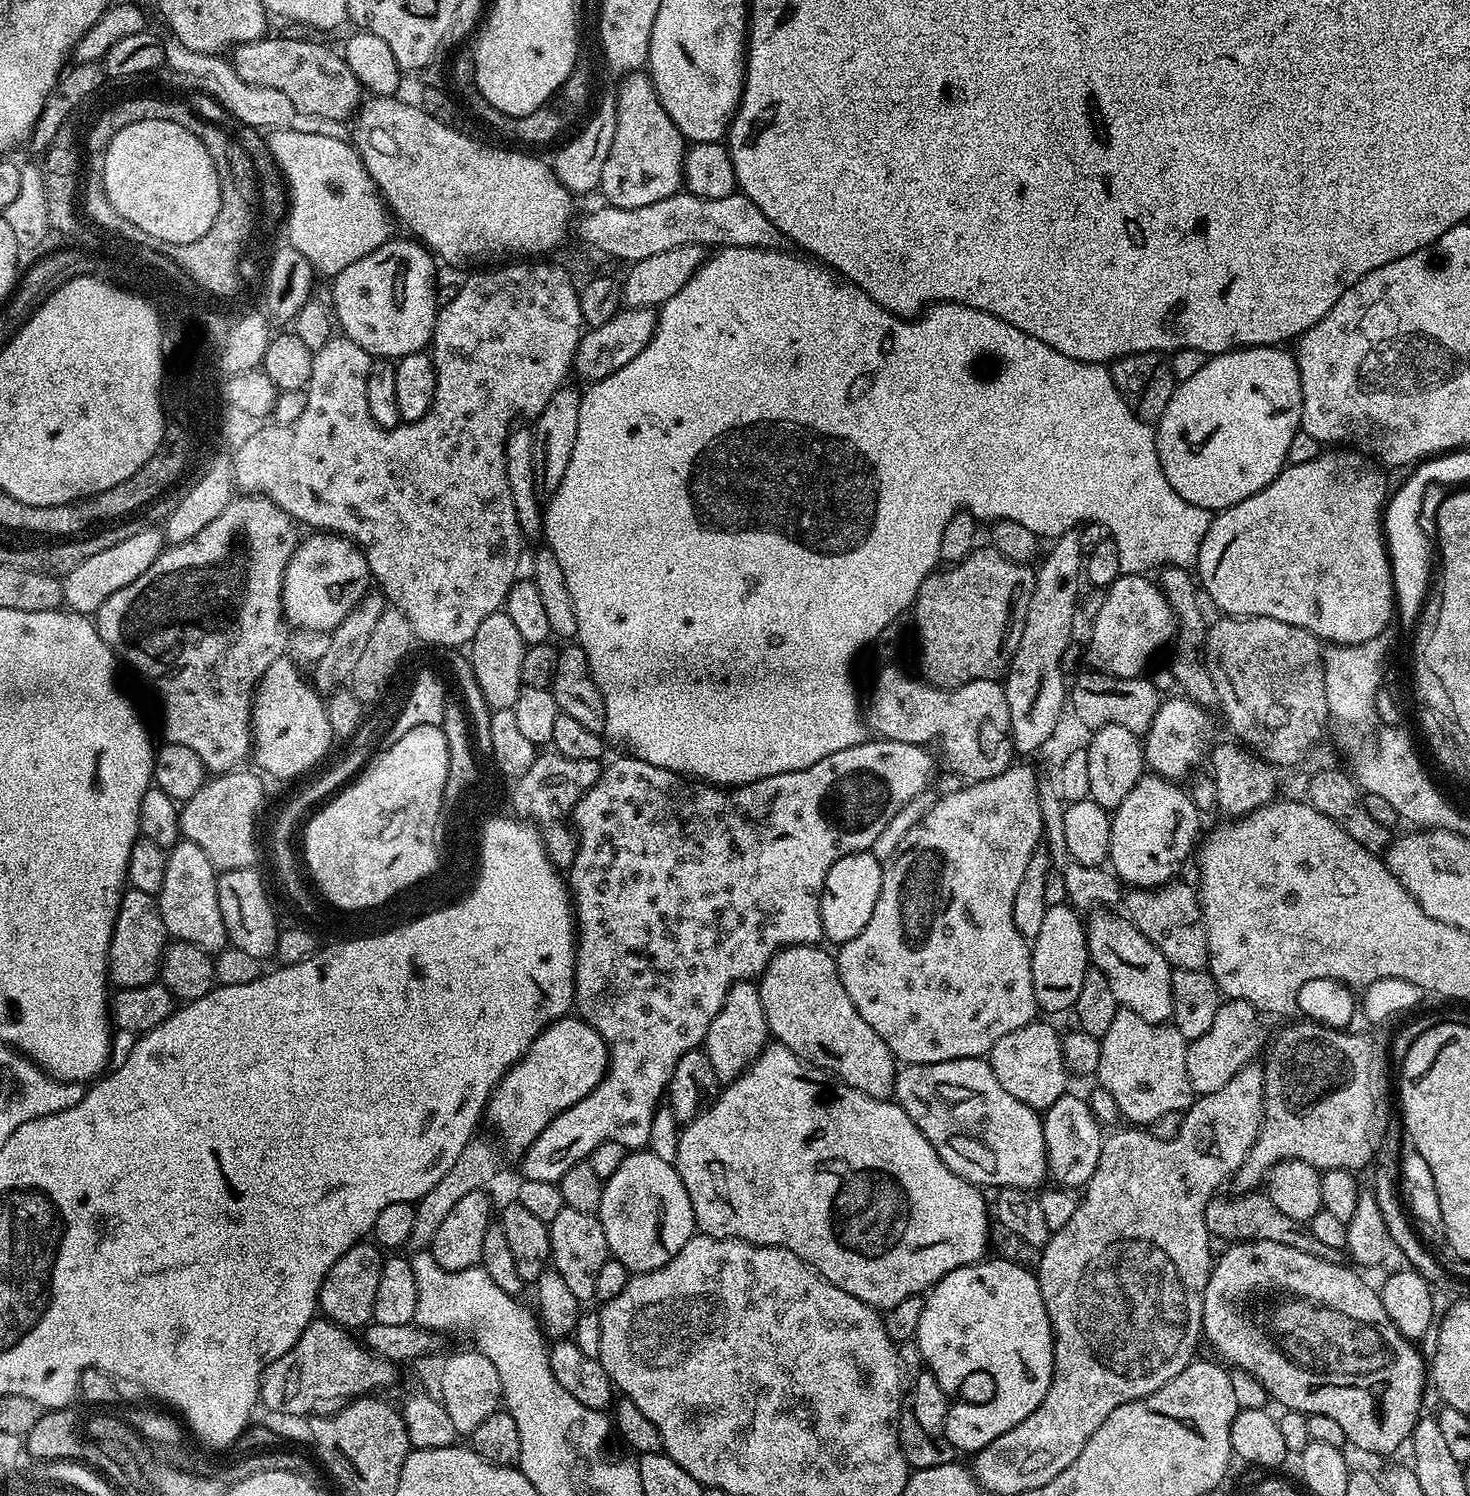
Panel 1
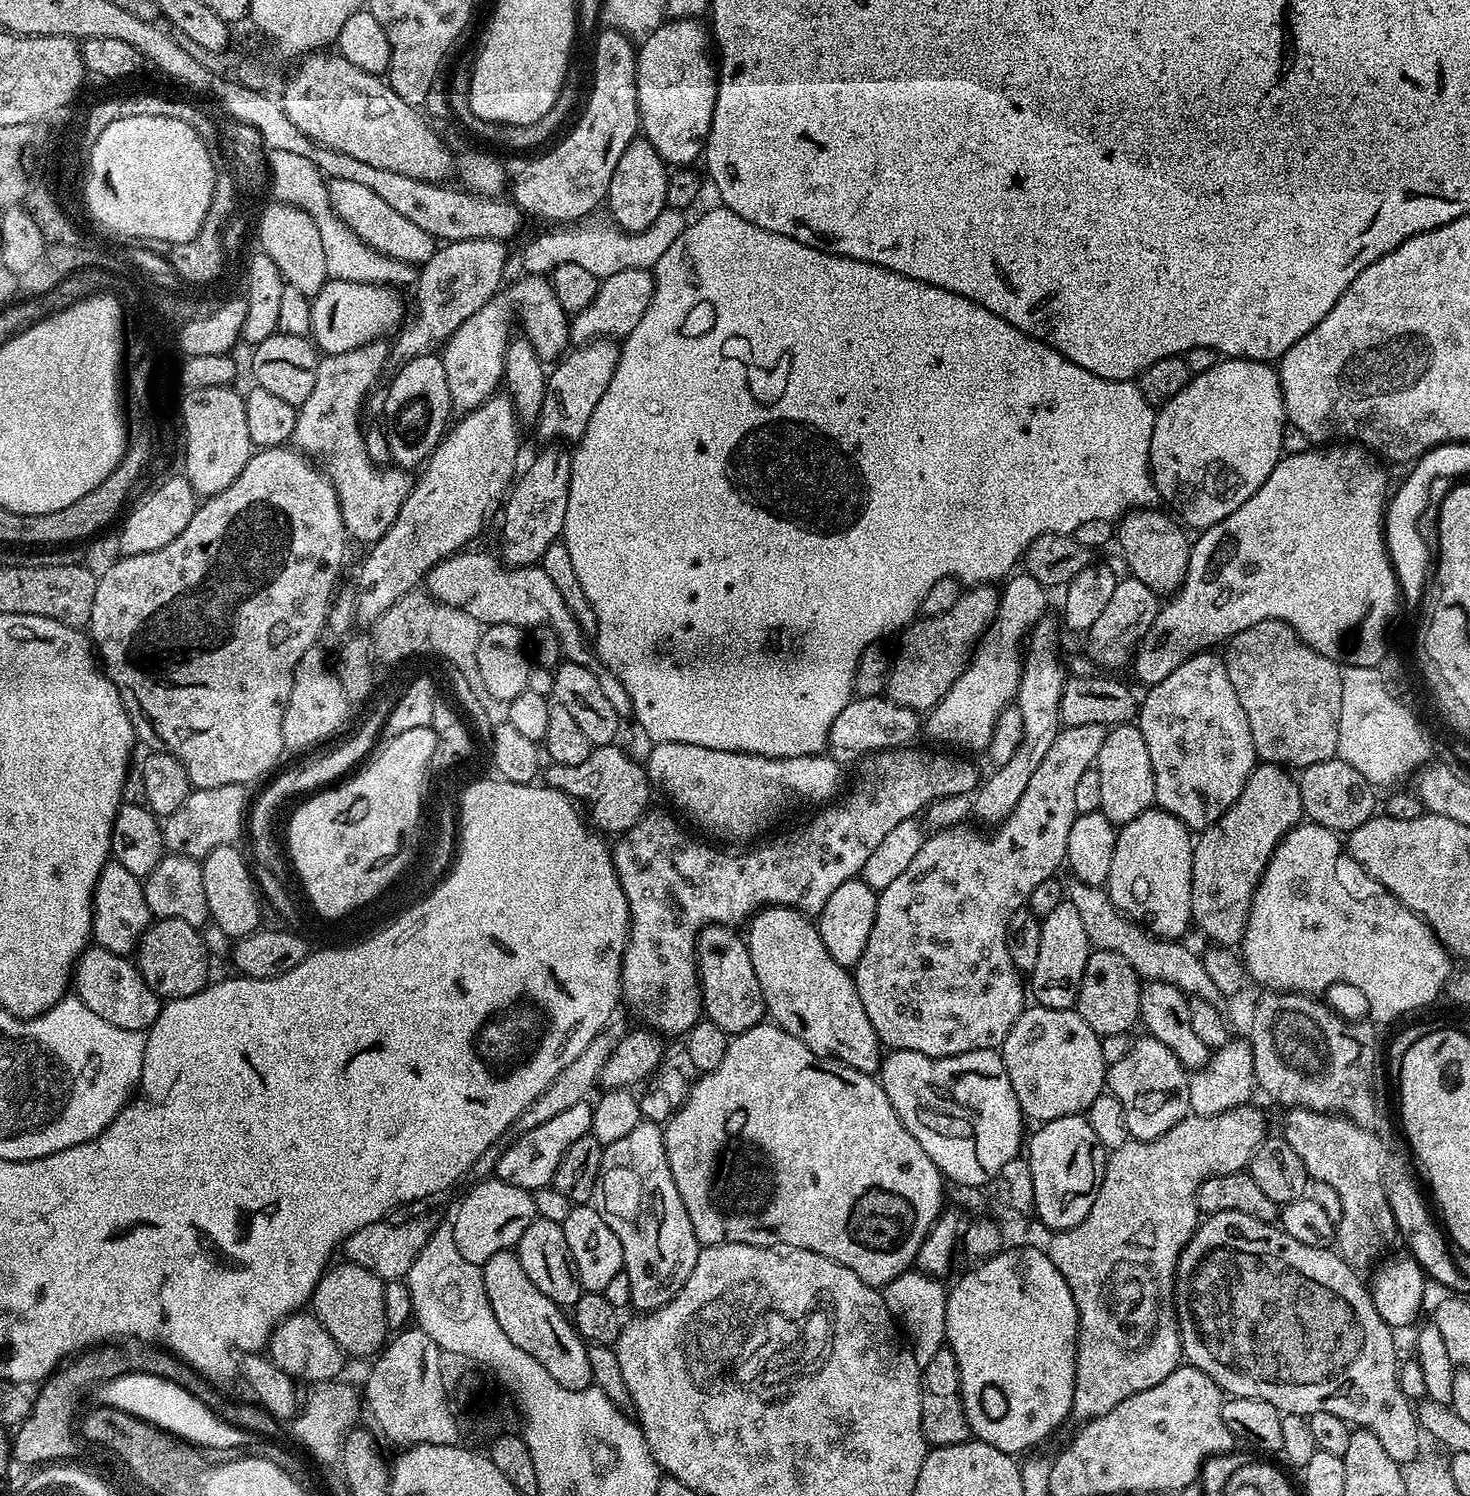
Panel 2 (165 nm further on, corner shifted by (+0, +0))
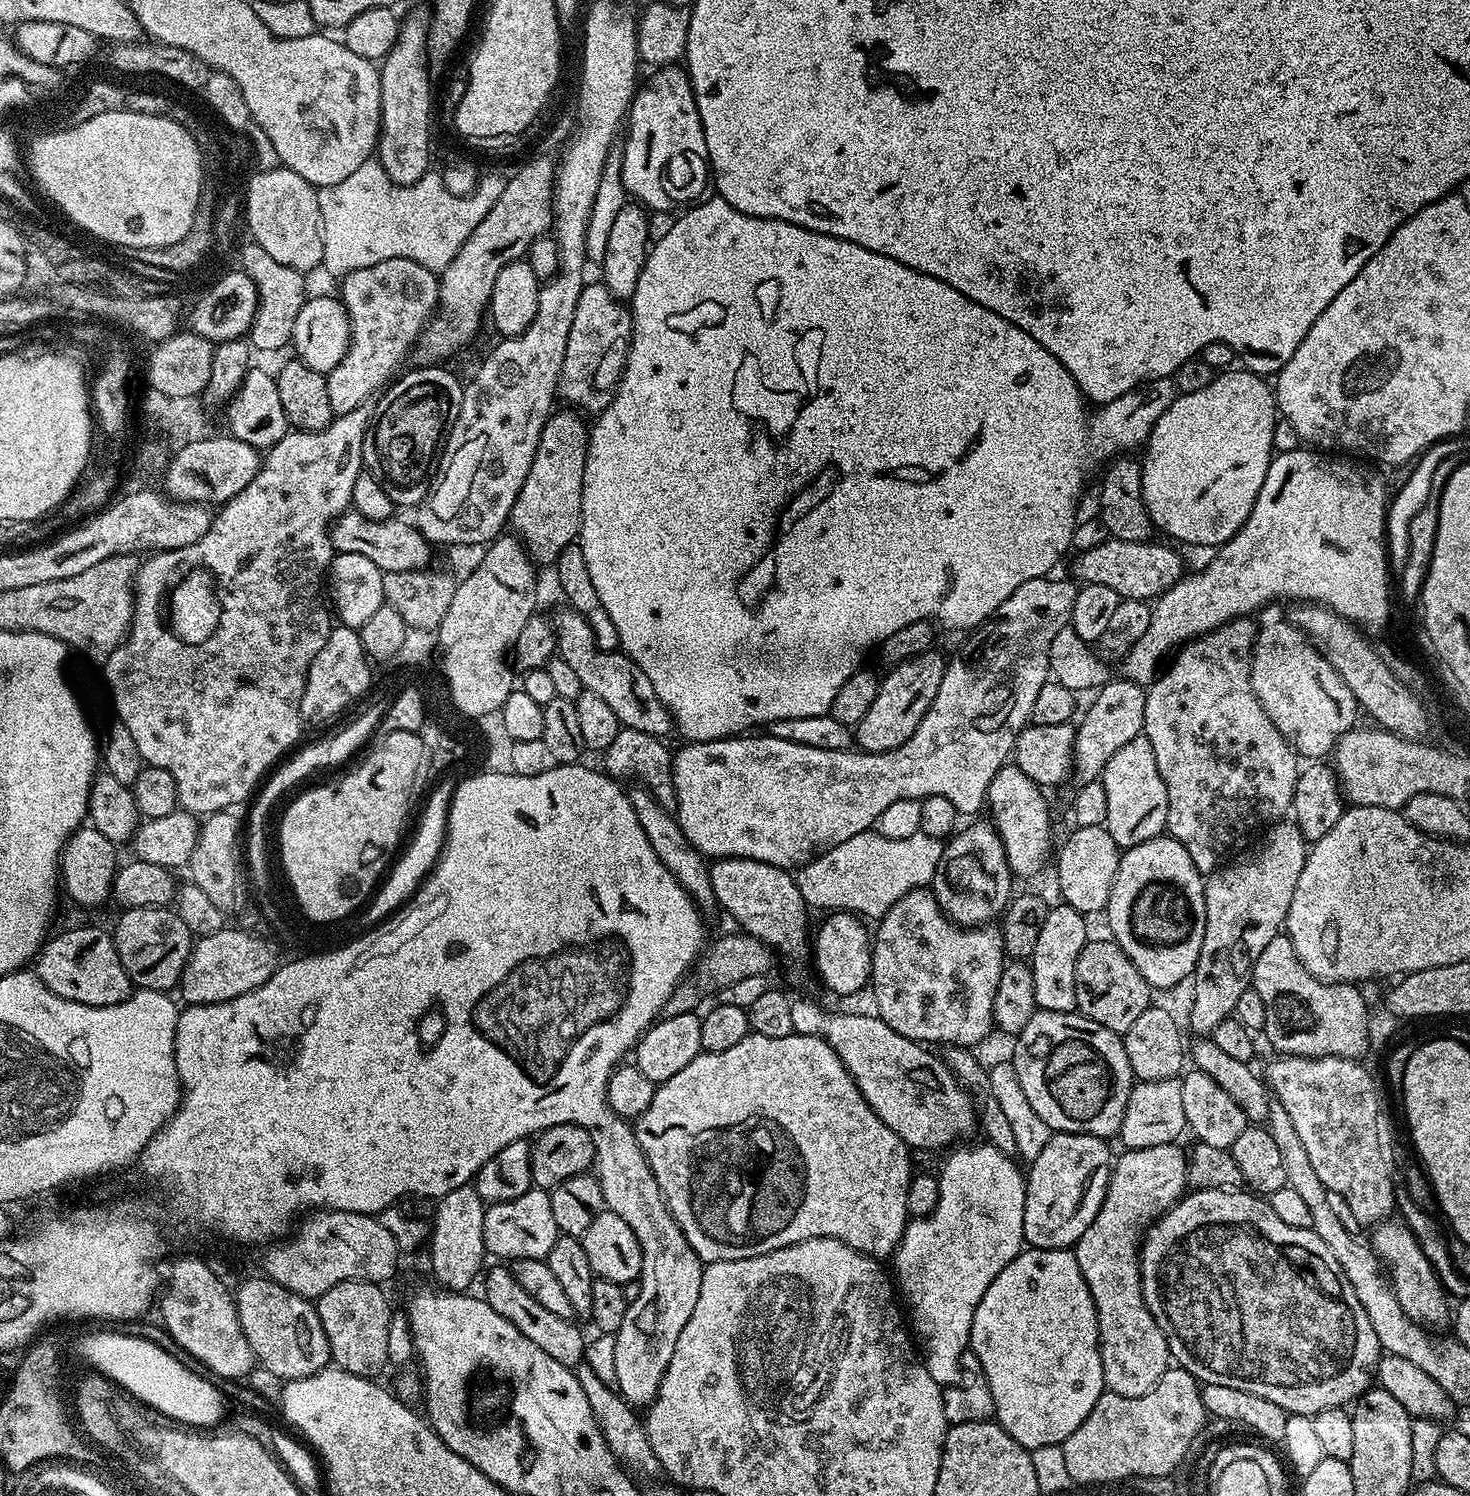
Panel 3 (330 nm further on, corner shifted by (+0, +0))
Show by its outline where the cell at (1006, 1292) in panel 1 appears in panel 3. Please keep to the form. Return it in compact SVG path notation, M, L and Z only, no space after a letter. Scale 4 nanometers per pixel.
M1025 1247L1012 1261L1006 1266L1006 1270L1002 1270L1002 1274L998 1274L998 1278L994 1278L994 1282L990 1282L990 1290L986 1290L986 1294L982 1294L982 1302L978 1302L978 1310L974 1310L974 1322L970 1326L970 1338L968 1339L971 1355L974 1357L975 1363L978 1365L984 1377L988 1380L990 1386L990 1394L994 1394L994 1410L996 1411L994 1420L1002 1426L1002 1430L1006 1430L1006 1434L1010 1434L1010 1438L1014 1438L1014 1442L1018 1442L1024 1448L1029 1450L1042 1447L1054 1446L1055 1444L1063 1445L1066 1438L1070 1438L1070 1434L1074 1434L1074 1430L1078 1430L1078 1426L1082 1426L1082 1422L1086 1422L1086 1414L1090 1414L1090 1410L1094 1410L1094 1402L1098 1402L1098 1398L1106 1391L1104 1386L1104 1375L1102 1374L1102 1354L1100 1353L1100 1335L1098 1334L1098 1314L1094 1306L1094 1298L1090 1294L1090 1286L1086 1286L1086 1278L1082 1278L1082 1270L1076 1261L1075 1251L1067 1248L1034 1248Z

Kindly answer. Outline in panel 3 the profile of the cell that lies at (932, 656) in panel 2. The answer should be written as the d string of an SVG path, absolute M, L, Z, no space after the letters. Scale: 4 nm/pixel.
M929 650L921 656L902 661L889 671L892 673L888 677L879 681L874 702L854 728L855 743L863 751L889 752L905 744L910 734L918 730L918 722L922 722L926 710L932 705L934 694L944 677L945 661L940 661L934 653Z

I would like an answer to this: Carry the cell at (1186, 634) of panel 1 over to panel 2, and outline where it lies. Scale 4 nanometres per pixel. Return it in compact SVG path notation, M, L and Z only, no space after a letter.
M1156 506L1133 508L1131 512L1124 513L1118 521L1114 536L1118 544L1120 540L1120 552L1124 555L1125 566L1132 571L1129 572L1131 579L1142 582L1157 597L1168 598L1180 589L1180 583L1186 578L1193 541L1190 536L1188 540L1189 533L1179 519L1171 515L1168 517L1158 509Z

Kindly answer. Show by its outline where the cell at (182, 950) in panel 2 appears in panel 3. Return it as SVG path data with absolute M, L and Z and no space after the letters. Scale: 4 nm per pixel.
M171 907L125 908L119 913L114 927L114 939L118 958L126 966L126 974L137 989L149 988L155 992L168 992L180 983L186 962L192 953L194 937L182 922L182 918Z

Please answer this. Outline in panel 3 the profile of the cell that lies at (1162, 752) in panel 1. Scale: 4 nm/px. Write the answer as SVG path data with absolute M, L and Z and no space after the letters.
M1252 618L1232 620L1206 634L1192 637L1187 644L1182 644L1175 649L1174 655L1167 661L1166 667L1151 684L1147 685L1144 693L1146 710L1144 711L1142 735L1148 739L1150 746L1154 746L1154 762L1158 762L1158 774L1162 774L1162 782L1166 782L1166 798L1168 799L1166 832L1178 842L1182 842L1186 854L1190 854L1190 862L1194 862L1194 866L1201 874L1214 872L1221 867L1222 861L1225 859L1223 856L1235 846L1236 840L1242 839L1247 834L1248 828L1256 828L1259 824L1268 826L1273 822L1283 821L1289 815L1296 779L1300 777L1301 765L1296 764L1296 760L1298 761L1296 749L1288 743L1286 738L1282 738L1282 734L1276 729L1274 722L1270 722L1266 710L1262 710L1258 698L1252 693L1252 684L1248 681L1248 666L1252 659L1252 647L1258 631L1257 621L1254 621L1255 619Z

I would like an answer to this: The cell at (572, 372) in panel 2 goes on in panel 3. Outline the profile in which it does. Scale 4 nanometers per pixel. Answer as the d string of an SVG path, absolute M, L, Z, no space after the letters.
M576 410L553 411L538 442L534 462L512 507L510 528L537 565L555 565L558 554L580 535L582 478L588 453L589 425Z

